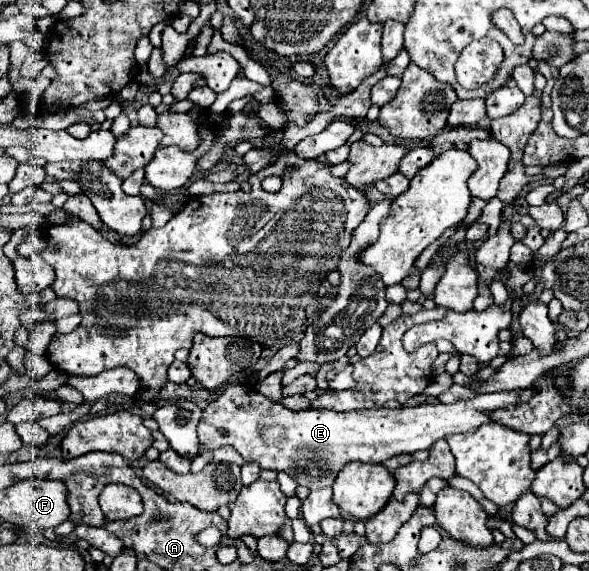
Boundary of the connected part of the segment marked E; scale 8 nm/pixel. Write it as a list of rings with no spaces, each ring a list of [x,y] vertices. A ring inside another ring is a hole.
[[[227,385],[217,401],[203,409],[199,421],[199,443],[207,449],[217,449],[223,445],[235,447],[245,461],[259,463],[261,469],[285,471],[295,479],[297,485],[309,489],[333,487],[337,473],[351,461],[361,463],[383,463],[389,457],[413,453],[419,449],[429,449],[437,439],[451,433],[469,433],[489,423],[489,413],[497,407],[519,405],[531,399],[529,389],[523,391],[499,391],[487,395],[475,395],[467,401],[457,401],[451,405],[417,405],[401,409],[365,409],[365,411],[329,411],[329,409],[303,409],[291,411],[281,403],[273,403],[269,397],[261,395],[253,387]],[[267,427],[281,427],[281,437],[277,443],[265,439]]]

